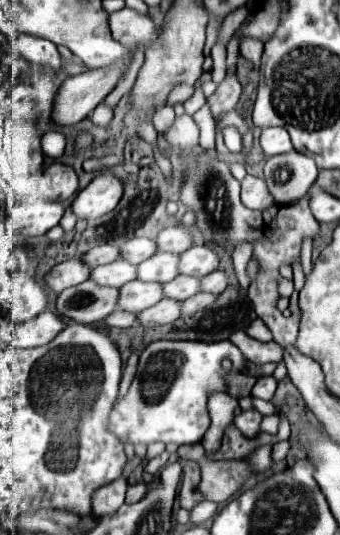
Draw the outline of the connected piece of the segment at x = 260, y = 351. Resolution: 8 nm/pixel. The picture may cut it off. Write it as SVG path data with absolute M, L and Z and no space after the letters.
M235 331L235 335L229 337L229 341L233 341L243 351L245 359L251 363L259 363L259 365L271 363L271 361L279 363L281 355L283 355L281 347L277 347L273 341L269 341L269 343L255 341L245 331Z

